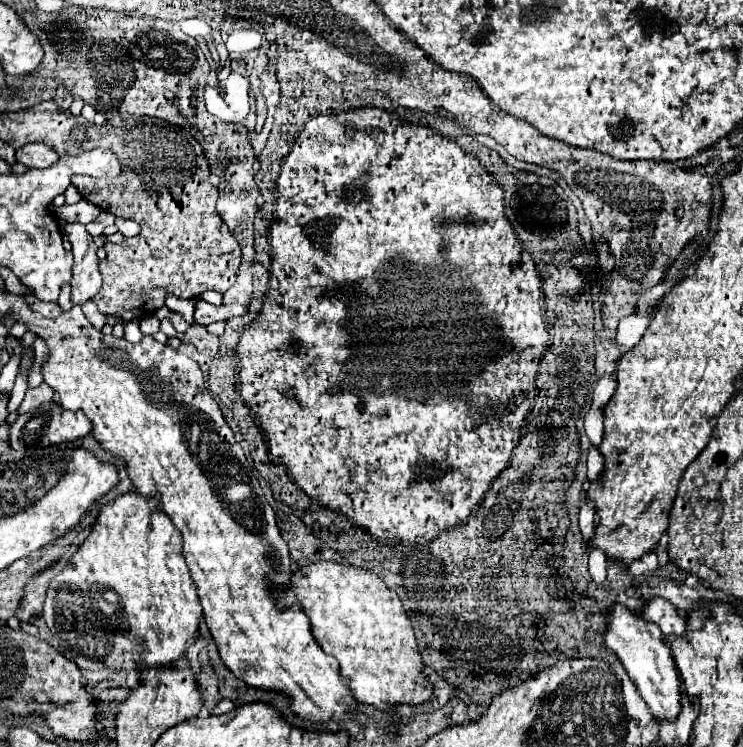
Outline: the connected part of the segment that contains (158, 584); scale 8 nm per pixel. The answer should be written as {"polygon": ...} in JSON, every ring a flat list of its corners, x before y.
{"polygon":[[132,492,102,506,92,534,72,556,68,568,48,586,44,620,62,654,80,668,140,670,168,666,182,658,188,646,194,644,202,622,202,606,190,570,184,558,180,558,180,532,164,512,156,510,156,504,156,500,148,502]]}

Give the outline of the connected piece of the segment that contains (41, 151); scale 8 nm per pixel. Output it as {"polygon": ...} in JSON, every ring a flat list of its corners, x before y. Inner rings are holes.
{"polygon":[[26,144,16,150,16,160,28,168,46,168,50,162,58,160,58,154,44,144]]}

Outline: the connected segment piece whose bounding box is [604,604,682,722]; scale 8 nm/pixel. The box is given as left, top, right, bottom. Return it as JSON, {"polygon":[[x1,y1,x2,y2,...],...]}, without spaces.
{"polygon":[[614,604,610,612,606,614,606,632,604,632,604,644,616,652,620,662,624,664,628,676,636,684,642,700,646,702,650,714,656,722,664,720,676,720,682,704,680,704,680,690,682,680,676,670,674,658,670,654,670,646,662,642,662,632,656,624,644,620,638,612,628,610,622,604]]}

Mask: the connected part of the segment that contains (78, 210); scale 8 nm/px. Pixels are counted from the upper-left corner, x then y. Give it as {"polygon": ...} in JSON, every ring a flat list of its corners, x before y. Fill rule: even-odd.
{"polygon":[[80,200,72,206,64,204,60,208,56,208,56,214,66,218,68,222,80,222,80,224,90,224,100,216,100,208,88,200]]}

